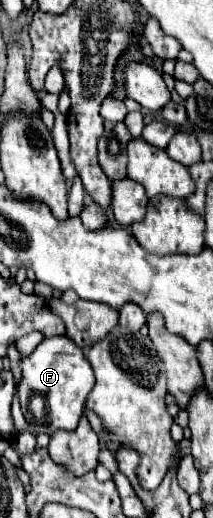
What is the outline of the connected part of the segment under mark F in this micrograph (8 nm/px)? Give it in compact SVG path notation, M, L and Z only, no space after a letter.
M67 336L45 338L29 358L21 358L23 382L19 386L21 410L35 434L51 434L53 430L75 430L83 416L87 394L95 384L91 364L81 348Z

